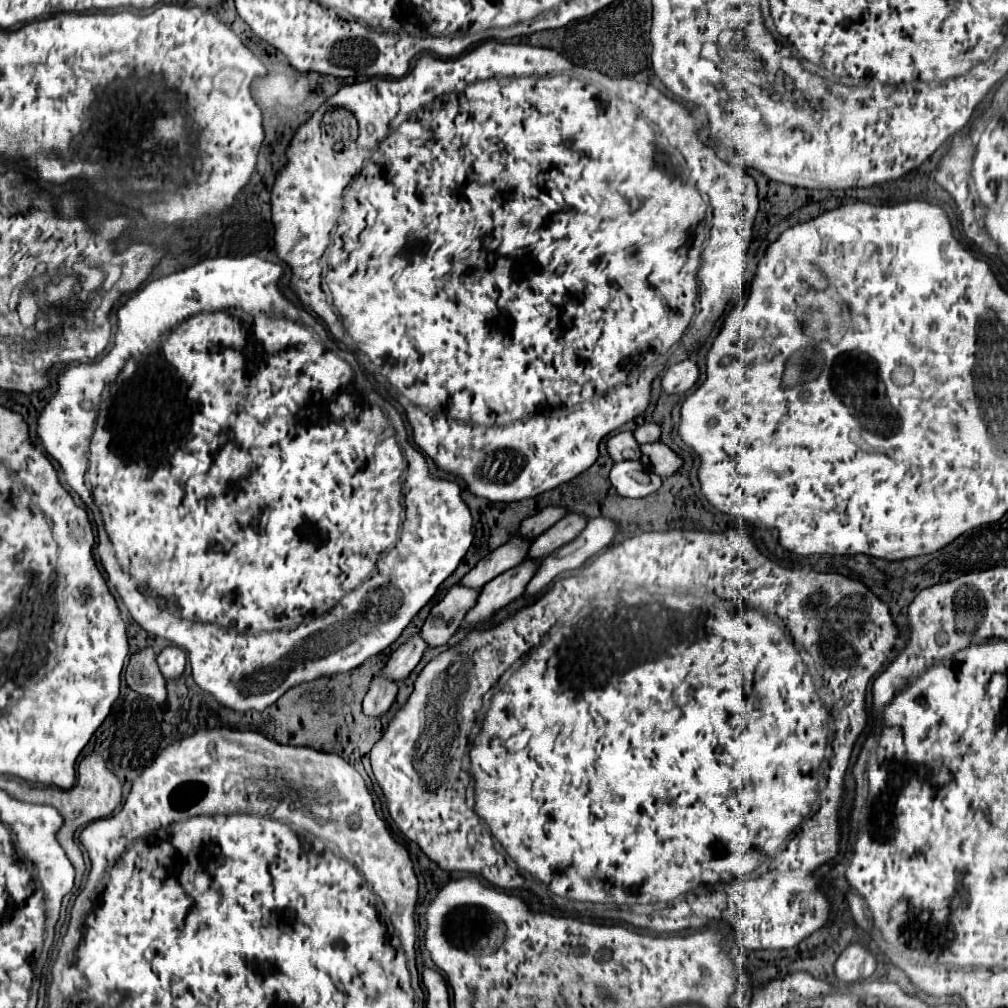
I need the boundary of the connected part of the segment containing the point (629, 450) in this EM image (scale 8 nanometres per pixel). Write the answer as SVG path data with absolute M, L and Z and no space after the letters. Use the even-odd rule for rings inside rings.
M621 431L617 435L613 435L607 441L607 449L609 455L613 457L613 461L627 461L627 459L637 459L641 457L639 453L639 443L633 437L633 431Z

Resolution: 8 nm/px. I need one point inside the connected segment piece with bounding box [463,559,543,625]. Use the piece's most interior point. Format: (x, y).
(502, 590)

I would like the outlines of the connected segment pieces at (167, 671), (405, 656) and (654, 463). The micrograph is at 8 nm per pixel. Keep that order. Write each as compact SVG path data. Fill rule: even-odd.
M173 645L163 647L163 651L157 655L157 663L165 679L177 679L185 669L185 661L185 651Z
M413 635L397 651L393 651L391 659L387 661L387 665L383 669L383 675L391 677L395 681L405 679L415 669L415 665L421 661L421 657L423 657L427 647L429 645L423 641L421 635Z
M665 443L641 445L641 451L643 451L641 463L647 465L647 469L657 473L659 477L671 477L685 465L685 461L675 451L671 451Z

